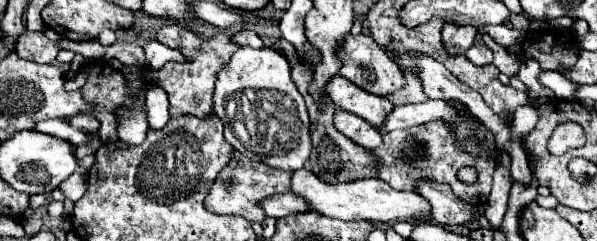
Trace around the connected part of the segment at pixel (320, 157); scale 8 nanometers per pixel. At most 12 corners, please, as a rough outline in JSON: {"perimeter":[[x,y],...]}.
{"perimeter":[[292,55],[292,81],[310,113],[308,167],[326,183],[378,177],[374,153],[332,125],[308,95],[310,71]]}

